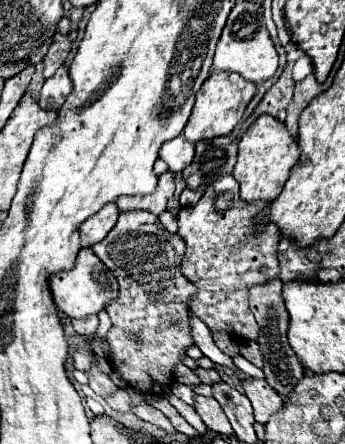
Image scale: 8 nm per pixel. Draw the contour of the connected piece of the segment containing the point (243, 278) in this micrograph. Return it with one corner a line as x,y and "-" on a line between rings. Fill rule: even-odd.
224,174
222,178
216,178
200,202
196,206
186,206
180,208
176,220
180,224
180,238
186,244
186,252
180,262
182,274
196,286
194,298
190,298
190,310
210,328
210,330
222,330
230,332
238,338
244,340
256,340
258,338
258,324
254,320
254,314
248,308
248,290
254,284
264,284
270,278
278,274
278,242
280,242
280,230
274,224
266,224
264,228
258,228
254,224
254,218
260,210
266,208
266,202
256,200
256,202
244,202
240,200
238,194
238,182
234,180
232,174

